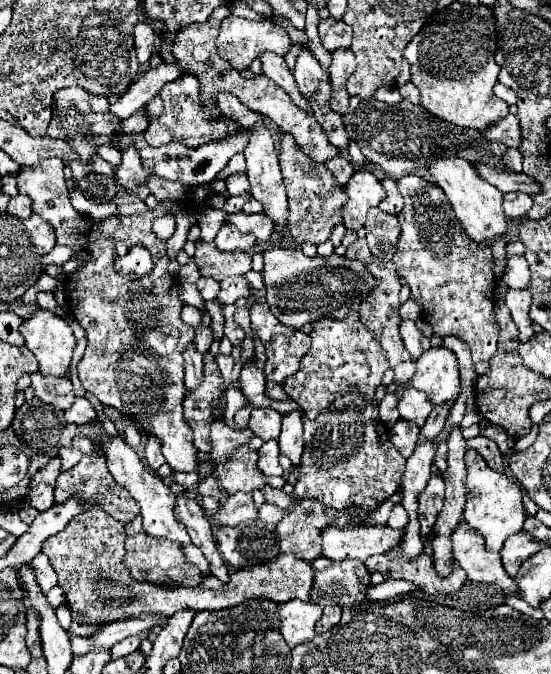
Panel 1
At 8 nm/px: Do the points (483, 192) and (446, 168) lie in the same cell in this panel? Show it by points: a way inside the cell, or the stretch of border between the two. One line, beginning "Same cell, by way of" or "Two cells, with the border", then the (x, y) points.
Same cell, by way of (475, 186)

